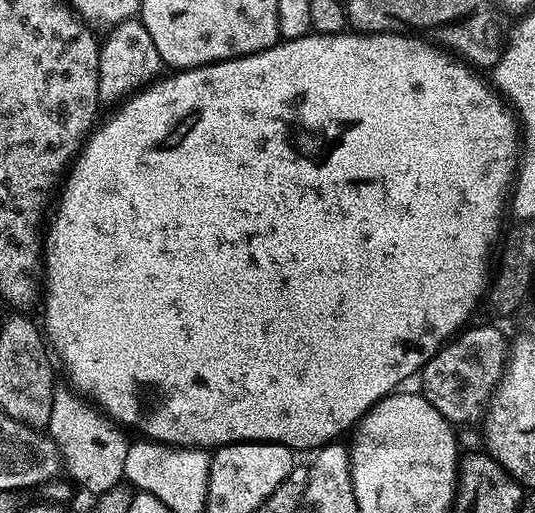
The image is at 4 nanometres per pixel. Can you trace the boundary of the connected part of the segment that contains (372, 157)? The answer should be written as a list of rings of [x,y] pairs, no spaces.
[[[345,30],[345,31],[343,31],[343,32],[339,32],[339,33],[338,33],[338,34],[326,34],[326,35],[325,35],[325,36],[321,36],[321,35],[319,35],[319,34],[312,34],[312,35],[309,35],[309,36],[303,36],[303,37],[302,37],[302,38],[298,38],[298,39],[297,39],[297,40],[296,40],[296,41],[294,41],[294,44],[295,44],[295,46],[277,46],[277,47],[274,47],[274,48],[267,48],[267,49],[266,49],[266,50],[262,50],[262,51],[261,51],[261,52],[259,52],[259,53],[258,53],[258,54],[254,54],[254,55],[253,55],[253,56],[240,56],[240,57],[239,57],[239,58],[238,58],[238,59],[237,59],[237,60],[220,60],[220,61],[219,61],[219,62],[217,62],[217,64],[204,64],[204,65],[202,65],[202,66],[201,66],[201,68],[185,68],[185,69],[183,69],[183,70],[176,70],[176,71],[173,71],[173,72],[172,72],[172,73],[171,73],[171,74],[168,74],[168,75],[172,75],[172,76],[168,76],[168,77],[166,77],[166,76],[167,76],[167,75],[165,75],[165,76],[164,76],[164,77],[163,77],[163,78],[157,78],[157,79],[155,79],[155,80],[153,80],[153,81],[151,81],[151,83],[149,83],[149,84],[148,84],[148,85],[147,85],[147,86],[144,86],[144,87],[142,87],[142,88],[140,88],[140,89],[139,89],[139,91],[137,91],[137,92],[136,92],[136,93],[135,93],[135,94],[132,94],[132,95],[129,95],[129,96],[128,96],[128,97],[127,97],[127,99],[125,99],[125,100],[124,100],[124,101],[123,101],[123,103],[121,103],[121,104],[120,104],[120,105],[119,105],[119,107],[120,107],[120,106],[121,106],[121,108],[120,108],[120,109],[118,109],[118,110],[117,110],[117,112],[116,112],[116,113],[114,113],[114,114],[113,114],[113,116],[112,116],[112,117],[110,117],[110,118],[109,118],[109,120],[108,120],[108,121],[106,121],[106,122],[105,122],[105,124],[103,124],[103,122],[100,122],[100,123],[97,123],[97,124],[96,124],[96,125],[95,125],[95,127],[93,127],[93,129],[92,129],[92,131],[91,131],[91,133],[90,133],[90,135],[89,135],[89,136],[88,136],[88,137],[87,137],[87,139],[85,139],[85,141],[84,141],[84,143],[83,143],[83,145],[82,145],[82,147],[81,147],[81,148],[80,148],[80,150],[79,150],[79,152],[78,152],[78,155],[77,155],[77,156],[76,156],[76,157],[75,157],[75,159],[73,159],[73,160],[72,160],[72,162],[71,162],[71,164],[70,164],[70,171],[69,171],[69,172],[68,172],[68,173],[67,173],[67,176],[68,176],[68,175],[69,175],[69,176],[68,176],[68,181],[66,181],[66,182],[65,182],[65,184],[64,184],[64,189],[62,189],[62,190],[61,190],[61,192],[60,192],[60,201],[58,201],[58,202],[57,202],[57,204],[56,204],[56,213],[54,213],[54,214],[53,214],[53,216],[52,216],[52,225],[50,225],[50,226],[49,226],[49,228],[48,228],[48,236],[47,236],[47,228],[46,228],[46,239],[45,239],[45,240],[44,240],[44,241],[43,241],[43,244],[42,244],[42,296],[43,296],[43,292],[44,292],[44,322],[43,322],[43,321],[42,321],[42,332],[43,332],[43,335],[44,335],[44,336],[45,336],[45,337],[46,337],[46,340],[47,340],[47,343],[48,343],[48,344],[49,344],[49,345],[50,345],[50,348],[51,348],[51,351],[52,351],[52,352],[53,352],[53,350],[54,350],[54,351],[56,351],[56,356],[57,356],[57,358],[58,358],[58,359],[60,359],[60,364],[61,364],[61,366],[62,366],[62,367],[64,367],[64,372],[65,372],[65,374],[66,374],[66,375],[68,375],[68,380],[69,380],[69,382],[68,382],[68,381],[67,381],[67,383],[68,383],[68,384],[69,384],[69,385],[71,385],[71,387],[72,387],[72,388],[73,388],[73,389],[75,389],[75,391],[76,391],[76,392],[77,392],[77,393],[79,393],[79,395],[80,395],[80,396],[81,396],[81,397],[83,397],[83,399],[84,399],[84,400],[85,400],[85,401],[88,401],[88,402],[91,402],[91,403],[92,403],[92,404],[93,404],[93,405],[95,405],[95,407],[96,407],[96,408],[98,408],[98,409],[99,409],[99,410],[100,410],[100,412],[102,412],[102,413],[103,413],[103,414],[104,414],[104,415],[105,415],[105,416],[107,416],[107,417],[108,417],[108,419],[109,419],[109,420],[111,420],[111,421],[113,421],[113,422],[115,422],[115,423],[116,423],[116,424],[117,424],[117,425],[120,425],[120,426],[123,426],[123,427],[124,427],[124,428],[125,428],[125,429],[128,429],[128,430],[131,430],[131,428],[137,428],[137,430],[138,430],[138,431],[140,431],[140,433],[139,433],[139,435],[140,435],[140,436],[141,436],[141,437],[144,437],[144,438],[147,438],[147,439],[149,439],[149,440],[153,440],[153,441],[156,441],[156,442],[158,442],[158,443],[160,443],[160,444],[166,444],[166,445],[172,445],[172,446],[173,446],[173,447],[174,447],[174,448],[176,448],[176,449],[177,449],[177,448],[192,448],[192,449],[203,449],[203,450],[215,450],[215,449],[217,449],[217,448],[224,448],[224,447],[225,447],[225,446],[227,446],[227,444],[250,444],[250,443],[253,443],[253,442],[267,442],[267,443],[269,443],[269,444],[285,444],[285,445],[286,445],[286,446],[287,446],[287,448],[291,448],[291,449],[293,449],[293,450],[299,450],[299,448],[312,448],[312,449],[311,449],[311,450],[319,450],[319,449],[321,449],[321,448],[323,448],[323,447],[324,447],[324,445],[326,445],[326,444],[331,444],[331,443],[333,443],[333,442],[336,442],[336,441],[339,441],[339,440],[340,440],[340,439],[341,439],[341,437],[343,437],[343,436],[340,436],[340,435],[342,435],[342,434],[343,434],[343,432],[344,432],[344,431],[346,431],[346,430],[347,430],[347,428],[348,428],[348,431],[349,431],[349,430],[352,430],[352,429],[355,429],[355,427],[356,427],[356,425],[357,425],[357,424],[359,424],[359,423],[360,423],[360,420],[361,420],[361,418],[363,418],[363,416],[365,416],[365,415],[366,415],[366,413],[367,413],[367,412],[368,412],[368,411],[370,411],[370,410],[371,410],[371,409],[372,409],[372,408],[373,408],[373,406],[375,406],[375,405],[376,405],[376,403],[378,403],[378,401],[379,401],[379,400],[380,400],[380,399],[382,399],[382,398],[383,398],[383,397],[384,397],[384,396],[390,396],[390,395],[392,395],[392,393],[393,393],[393,392],[395,392],[395,391],[397,391],[397,389],[399,389],[399,388],[400,388],[400,387],[401,387],[401,385],[403,385],[403,384],[400,384],[400,383],[402,383],[402,382],[403,382],[403,380],[408,380],[408,379],[410,379],[410,378],[411,378],[411,376],[412,376],[412,379],[413,379],[413,377],[415,377],[415,376],[416,376],[416,375],[417,375],[417,373],[419,373],[419,371],[420,371],[420,369],[421,369],[421,368],[423,368],[423,366],[424,366],[424,364],[425,364],[425,362],[427,362],[427,361],[428,361],[428,359],[429,359],[429,358],[431,358],[431,356],[432,356],[432,355],[434,355],[434,353],[436,353],[436,352],[438,352],[438,351],[440,351],[440,349],[441,349],[441,348],[443,348],[443,347],[444,347],[444,345],[445,345],[445,344],[447,344],[447,343],[449,343],[449,341],[451,341],[451,340],[452,340],[452,339],[453,339],[453,337],[455,337],[455,336],[456,336],[456,335],[457,335],[457,333],[459,333],[459,332],[460,332],[460,331],[461,331],[461,329],[463,329],[463,328],[464,328],[464,327],[465,327],[465,325],[467,325],[467,324],[468,324],[468,323],[469,323],[469,321],[471,321],[471,320],[468,320],[468,319],[470,319],[470,318],[471,318],[471,316],[472,316],[472,311],[474,311],[474,310],[475,310],[475,308],[476,308],[476,307],[478,307],[478,306],[479,306],[479,304],[482,304],[482,301],[483,301],[483,300],[484,300],[484,299],[485,299],[485,296],[486,296],[486,289],[487,289],[487,287],[488,287],[488,285],[489,285],[489,283],[490,283],[490,264],[489,264],[489,268],[488,268],[488,255],[490,255],[490,254],[491,254],[491,252],[492,252],[492,243],[494,243],[494,242],[495,242],[495,240],[496,240],[496,235],[498,235],[498,236],[497,236],[497,240],[498,240],[498,237],[499,237],[499,236],[500,236],[500,235],[501,235],[501,232],[500,232],[500,211],[502,211],[502,210],[503,210],[503,208],[506,208],[506,193],[507,193],[507,192],[508,192],[508,191],[509,191],[509,189],[511,189],[511,188],[512,188],[512,187],[513,187],[513,184],[514,184],[514,177],[515,177],[515,174],[516,174],[516,169],[517,169],[517,167],[518,167],[518,124],[517,124],[517,121],[516,121],[516,120],[515,120],[515,119],[514,119],[514,116],[513,116],[513,113],[512,113],[512,112],[511,112],[511,111],[509,111],[509,109],[508,109],[508,108],[507,108],[507,107],[506,107],[506,104],[505,104],[505,101],[504,101],[504,100],[503,100],[503,99],[501,99],[501,97],[500,97],[500,96],[499,96],[499,95],[497,95],[497,93],[496,93],[496,92],[495,92],[495,91],[492,91],[492,90],[490,90],[490,88],[489,88],[489,85],[488,85],[488,84],[487,84],[487,83],[485,83],[485,84],[486,84],[486,85],[484,85],[484,84],[483,84],[483,82],[482,82],[482,81],[480,81],[480,80],[479,80],[479,78],[478,78],[478,77],[476,77],[476,76],[479,76],[479,75],[477,75],[477,73],[476,73],[476,72],[475,72],[475,71],[473,71],[473,69],[472,69],[472,68],[471,68],[471,67],[469,67],[469,65],[468,65],[468,64],[467,64],[467,63],[464,63],[464,62],[461,62],[461,61],[460,61],[460,60],[459,60],[459,59],[456,59],[456,58],[453,58],[453,57],[452,57],[452,56],[451,56],[451,55],[448,55],[448,54],[447,54],[447,53],[446,53],[446,52],[445,52],[445,51],[444,51],[444,50],[443,50],[443,49],[442,49],[442,48],[440,48],[440,47],[438,47],[438,46],[433,46],[433,45],[432,45],[432,44],[431,44],[431,43],[428,43],[428,42],[427,42],[427,41],[426,41],[426,40],[425,40],[425,42],[424,42],[424,41],[422,41],[422,40],[425,40],[425,39],[422,39],[422,38],[417,38],[417,37],[416,37],[416,36],[415,36],[415,35],[412,35],[412,34],[403,34],[403,33],[401,33],[401,32],[370,32],[370,33],[367,33],[367,34],[353,34],[353,33],[352,33],[352,32],[351,32],[351,31],[348,31],[348,30]]]

